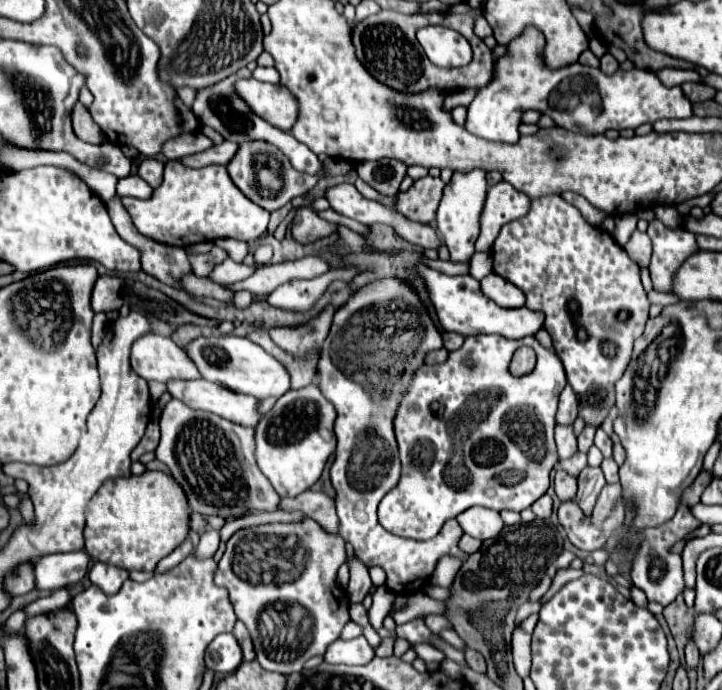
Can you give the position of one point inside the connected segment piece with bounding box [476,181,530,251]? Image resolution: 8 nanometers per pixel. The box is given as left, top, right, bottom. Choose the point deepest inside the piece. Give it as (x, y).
(503, 203)

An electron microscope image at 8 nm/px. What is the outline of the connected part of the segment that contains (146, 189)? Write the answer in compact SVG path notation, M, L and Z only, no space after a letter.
M128 175L124 179L118 181L118 195L120 197L140 197L140 199L148 199L152 195L152 187L142 181L138 175Z

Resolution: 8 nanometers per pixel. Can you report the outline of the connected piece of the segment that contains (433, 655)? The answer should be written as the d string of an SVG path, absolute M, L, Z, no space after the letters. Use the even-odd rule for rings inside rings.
M414 645L414 651L418 653L418 657L420 659L424 659L426 663L430 663L430 661L442 661L444 659L444 653L442 651L438 651L438 649L434 649L432 645Z

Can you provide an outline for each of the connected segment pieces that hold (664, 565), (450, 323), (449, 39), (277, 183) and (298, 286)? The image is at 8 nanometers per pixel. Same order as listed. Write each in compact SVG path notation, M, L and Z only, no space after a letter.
M680 505L676 511L676 517L668 521L668 525L660 525L660 529L648 529L648 537L640 541L640 549L636 549L636 557L632 563L632 583L642 589L648 597L648 601L660 603L660 605L670 605L682 591L684 591L684 579L682 579L682 559L680 555L670 555L668 549L684 539L692 529L696 529L700 523L692 517L690 509L686 505Z
M422 263L414 265L414 269L426 285L430 303L434 305L438 321L444 331L456 331L464 337L478 335L478 333L498 333L508 339L522 339L526 335L534 335L544 323L544 315L528 307L518 307L518 309L498 307L492 299L488 299L482 293L480 281L476 281L472 275L446 275Z
M422 27L416 37L426 51L426 57L438 67L463 67L472 60L468 40L448 27Z
M248 141L246 145L240 145L240 153L236 153L236 157L228 163L228 173L230 173L230 179L234 181L234 185L246 197L266 211L280 209L294 197L308 193L320 179L320 177L312 177L306 173L296 173L292 169L288 157L284 157L284 153L280 153L280 149L276 149L274 145L264 145L264 143L256 143L256 141Z
M330 271L310 281L306 279L286 281L268 296L267 301L272 307L284 309L284 311L304 313L316 305L316 301L324 295L324 291L336 277L342 277L342 275L338 271Z

